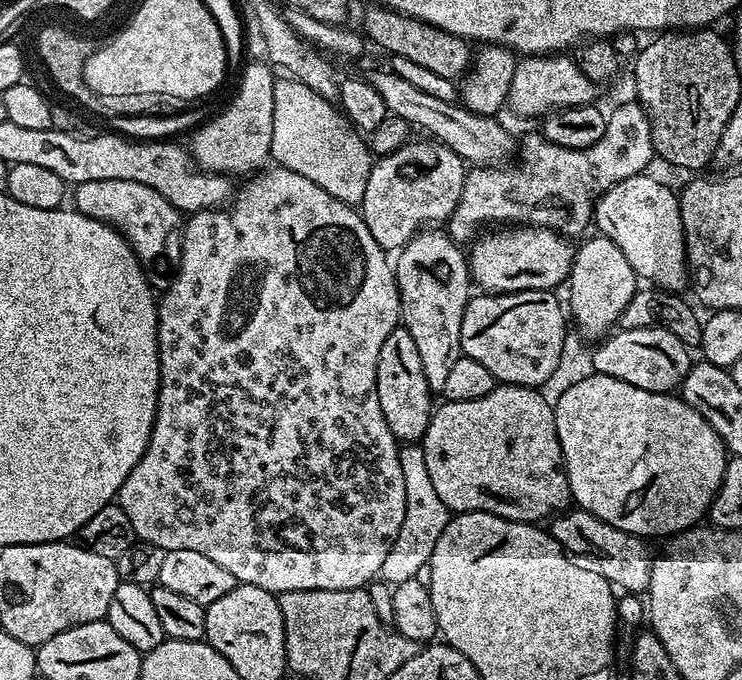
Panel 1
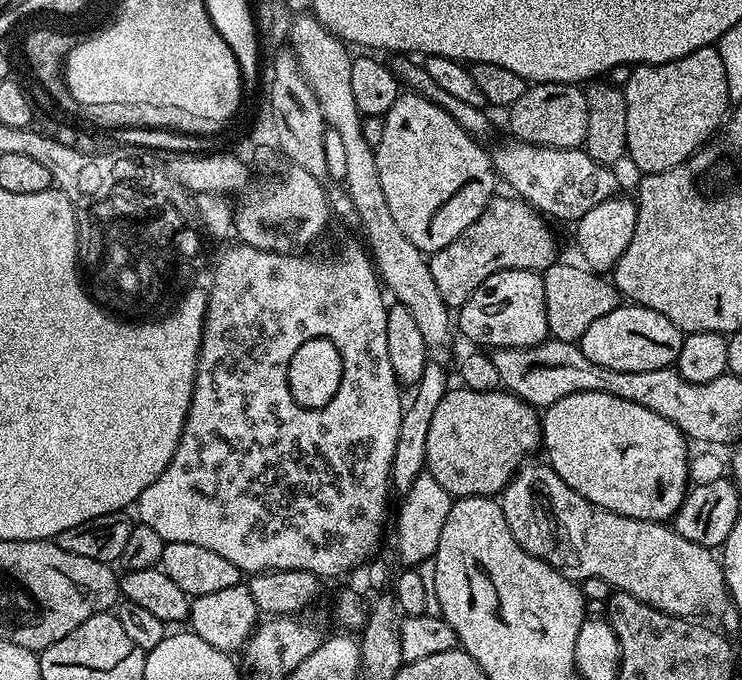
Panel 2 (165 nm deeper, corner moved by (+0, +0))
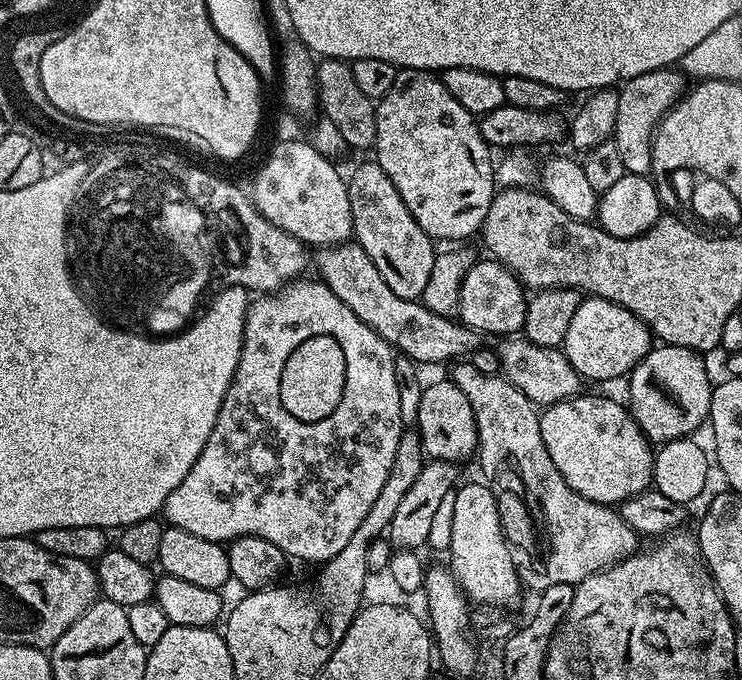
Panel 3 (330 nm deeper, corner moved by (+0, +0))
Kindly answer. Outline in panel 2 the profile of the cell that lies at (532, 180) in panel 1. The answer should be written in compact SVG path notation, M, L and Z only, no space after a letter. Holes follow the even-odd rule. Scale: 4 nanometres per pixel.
M497 195L492 199L482 210L482 214L478 214L478 218L470 222L470 226L466 226L466 230L462 230L462 234L458 234L454 242L450 242L450 246L446 246L429 259L430 274L434 274L434 286L438 286L438 294L442 294L442 302L446 302L450 310L460 309L466 298L470 298L470 294L474 294L474 290L478 290L478 286L482 286L482 282L490 278L490 274L523 268L543 273L544 269L557 263L556 240L552 237L551 230L544 225L545 217L538 214L531 204L525 204L515 195L507 195Z

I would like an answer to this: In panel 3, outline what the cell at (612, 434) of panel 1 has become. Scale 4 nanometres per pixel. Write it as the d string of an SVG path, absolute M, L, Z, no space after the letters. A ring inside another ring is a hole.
M581 394L549 404L540 412L542 442L546 442L558 474L578 494L609 506L623 504L653 483L653 445L636 425L631 411L621 404L608 396Z

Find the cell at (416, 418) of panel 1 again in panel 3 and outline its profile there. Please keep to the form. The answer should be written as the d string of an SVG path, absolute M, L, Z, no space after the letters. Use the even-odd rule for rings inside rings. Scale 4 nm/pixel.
M369 162L358 165L352 173L347 173L346 183L355 243L370 254L370 262L378 266L378 274L382 274L386 286L390 286L398 298L420 300L426 290L426 282L430 282L430 270L434 270L438 255L432 237L418 226L418 222L414 222L414 214L406 210L406 202L402 202L398 186L386 178L386 170L382 170L380 164Z

